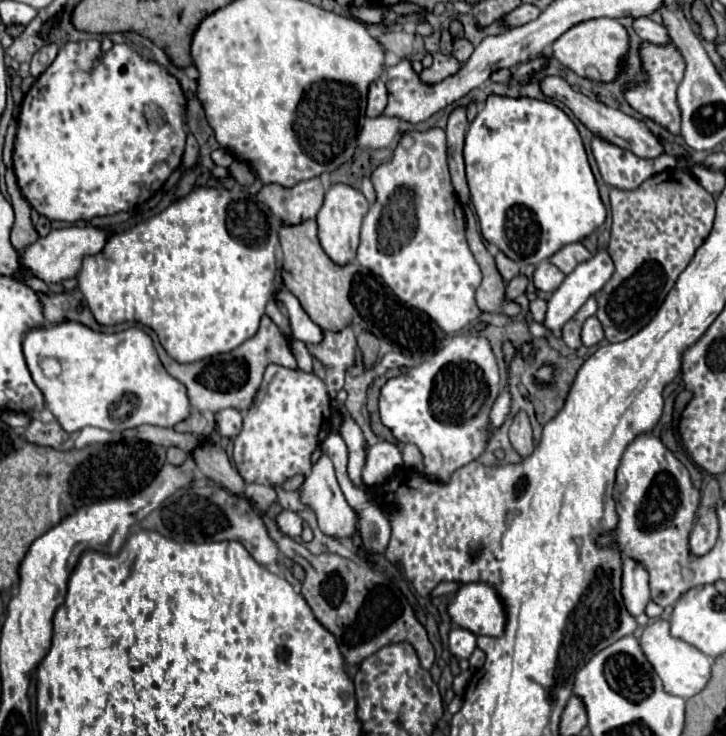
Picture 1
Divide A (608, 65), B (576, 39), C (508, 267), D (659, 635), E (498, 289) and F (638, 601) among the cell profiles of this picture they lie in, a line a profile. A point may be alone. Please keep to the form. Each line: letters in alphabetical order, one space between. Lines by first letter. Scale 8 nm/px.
A B
C
D
E
F

